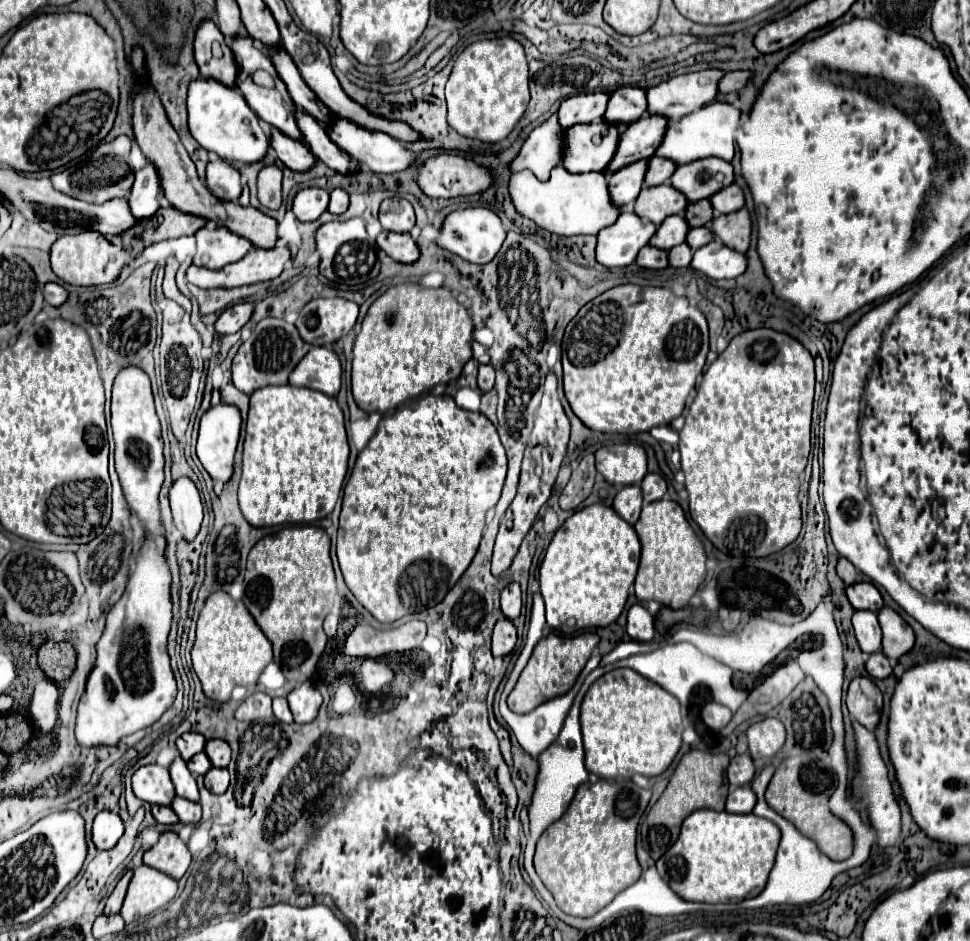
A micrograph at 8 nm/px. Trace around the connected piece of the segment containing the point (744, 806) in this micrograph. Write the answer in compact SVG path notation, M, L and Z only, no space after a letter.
M739 786L729 792L725 810L731 814L749 814L755 806L755 794L751 786Z

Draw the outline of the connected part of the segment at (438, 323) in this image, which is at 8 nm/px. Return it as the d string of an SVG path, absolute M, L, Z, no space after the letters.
M399 284L389 288L371 304L367 316L363 318L363 328L355 340L351 388L357 406L367 414L385 414L387 410L397 408L407 398L419 396L421 392L437 384L457 380L465 362L473 356L471 334L473 324L467 308L459 304L447 288L421 288L417 284Z

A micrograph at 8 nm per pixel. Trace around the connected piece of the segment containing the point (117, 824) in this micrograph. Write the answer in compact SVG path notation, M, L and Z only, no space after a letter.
M103 810L95 822L93 822L93 842L99 850L107 850L113 848L117 844L117 840L123 836L123 820L117 812L111 810Z

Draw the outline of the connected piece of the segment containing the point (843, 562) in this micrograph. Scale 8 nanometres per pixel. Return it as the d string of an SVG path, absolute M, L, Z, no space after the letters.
M839 556L839 562L837 562L837 574L839 574L839 578L849 586L849 584L853 584L855 580L857 580L857 570L855 570L855 566L847 560L847 558L843 558L843 556Z

